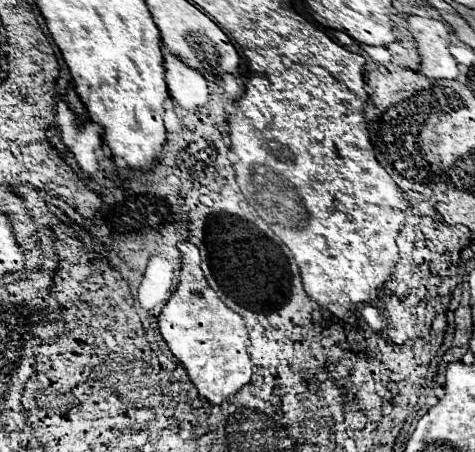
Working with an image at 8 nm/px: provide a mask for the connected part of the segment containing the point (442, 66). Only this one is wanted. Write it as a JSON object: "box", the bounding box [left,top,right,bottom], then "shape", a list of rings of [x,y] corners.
{"box":[409,16,457,78],"shape":[[[409,16],[409,32],[417,40],[421,56],[419,72],[427,78],[457,78],[457,62],[449,54],[449,30],[443,22],[433,18]]]}

